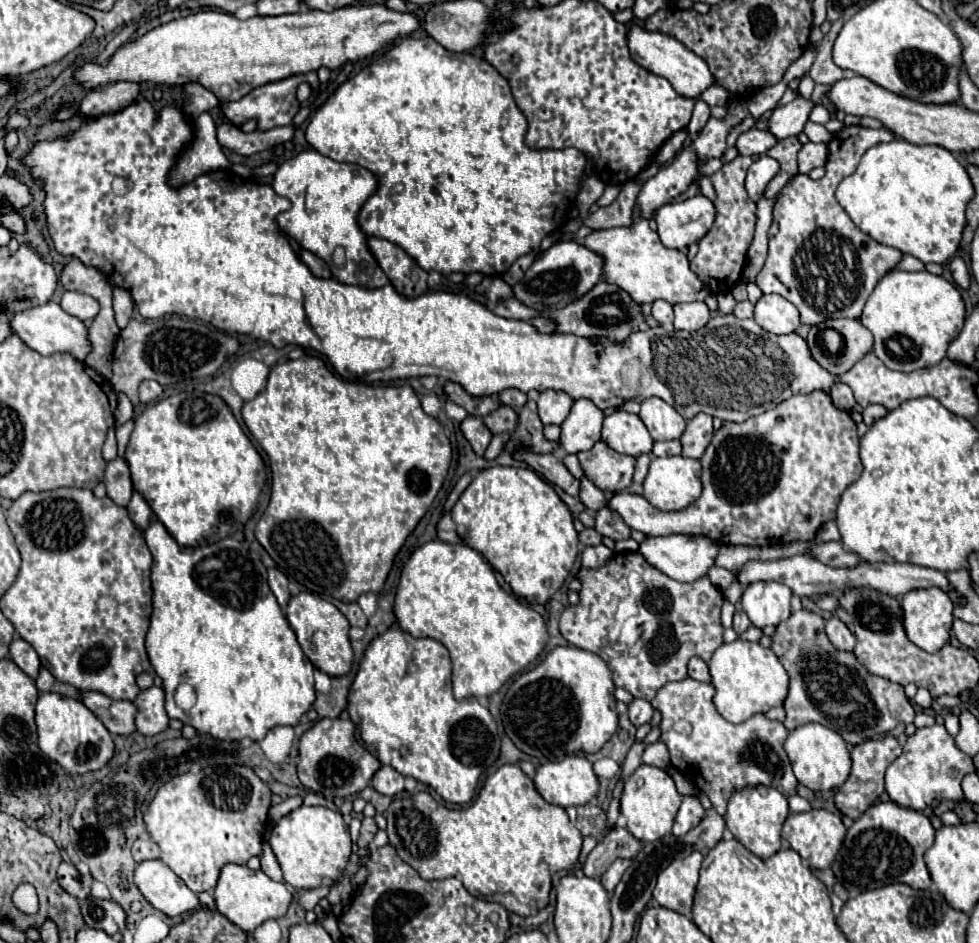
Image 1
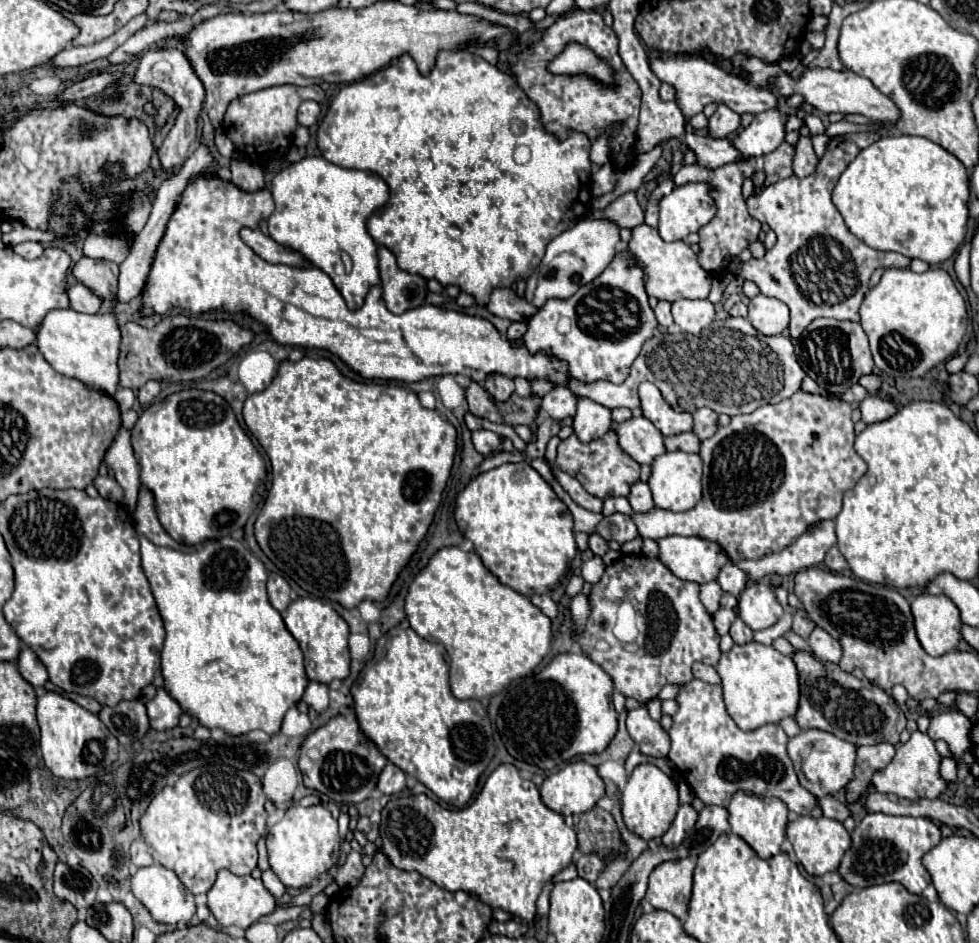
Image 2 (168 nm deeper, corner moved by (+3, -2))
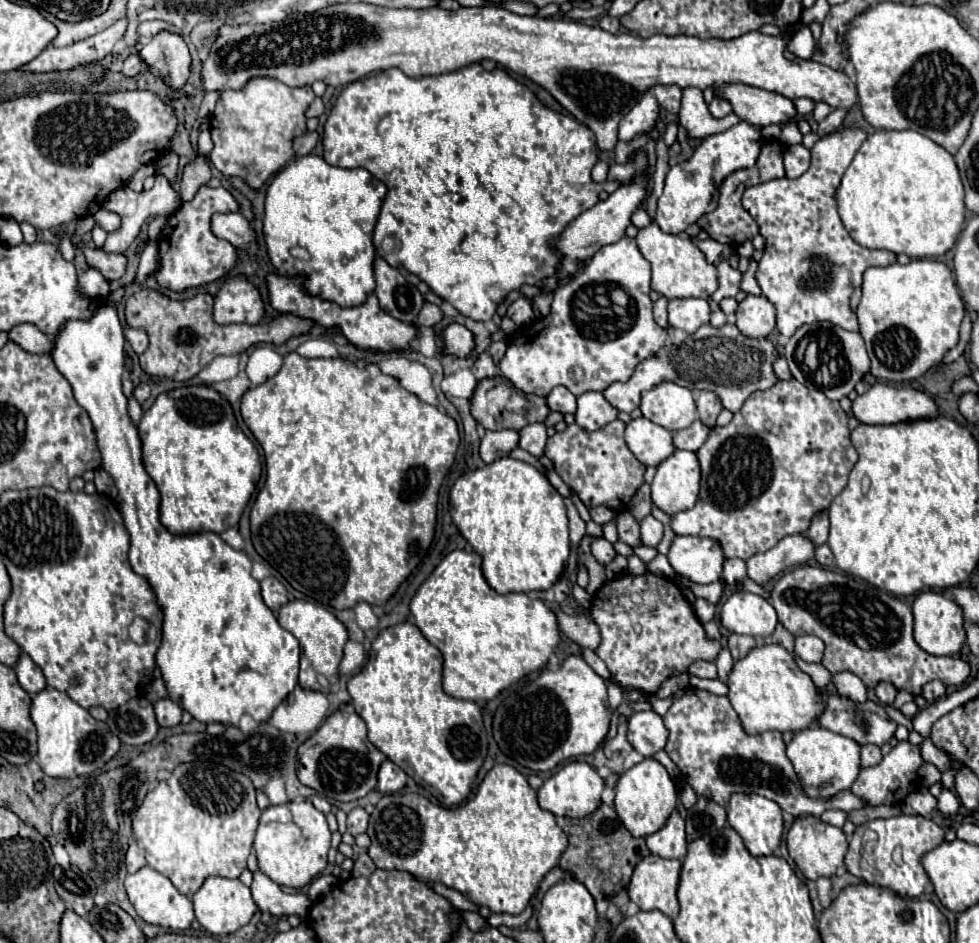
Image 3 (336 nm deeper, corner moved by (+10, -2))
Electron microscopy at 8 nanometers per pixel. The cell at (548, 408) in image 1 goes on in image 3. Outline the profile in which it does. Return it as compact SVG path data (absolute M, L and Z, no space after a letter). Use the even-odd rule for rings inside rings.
M554 387L552 393L546 397L550 411L560 411L560 413L574 413L576 411L576 397L566 391L566 387Z

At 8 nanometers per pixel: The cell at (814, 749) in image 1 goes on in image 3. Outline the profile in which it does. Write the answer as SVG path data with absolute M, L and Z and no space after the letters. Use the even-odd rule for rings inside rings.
M818 725L796 731L786 747L786 755L792 761L798 779L802 781L802 789L810 797L832 797L844 789L850 789L860 771L860 745Z

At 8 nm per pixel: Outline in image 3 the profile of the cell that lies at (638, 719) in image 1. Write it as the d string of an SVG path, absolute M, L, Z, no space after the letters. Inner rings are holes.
M640 711L628 719L628 741L640 755L652 757L656 751L664 749L668 729L654 711Z

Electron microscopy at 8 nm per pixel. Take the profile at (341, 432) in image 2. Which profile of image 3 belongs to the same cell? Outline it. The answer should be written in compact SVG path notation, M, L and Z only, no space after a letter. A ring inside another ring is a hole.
M298 353L284 355L284 365L272 379L244 393L240 413L256 441L262 445L268 465L266 485L258 493L250 511L252 543L258 555L268 561L296 591L304 593L308 599L320 605L330 605L334 609L352 609L360 601L366 601L370 605L384 605L398 589L398 585L420 563L434 537L438 489L442 485L446 469L450 469L454 461L460 441L456 421L450 415L440 413L434 405L422 403L416 395L408 393L396 377L384 375L376 365L366 365L364 369L358 369L346 359L306 359Z

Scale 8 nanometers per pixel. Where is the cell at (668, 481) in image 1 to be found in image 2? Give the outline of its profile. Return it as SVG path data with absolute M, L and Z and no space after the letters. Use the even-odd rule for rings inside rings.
M673 451L663 453L657 457L651 465L651 479L649 487L653 491L655 507L667 509L667 511L689 511L697 505L701 499L701 457L695 453L685 451Z

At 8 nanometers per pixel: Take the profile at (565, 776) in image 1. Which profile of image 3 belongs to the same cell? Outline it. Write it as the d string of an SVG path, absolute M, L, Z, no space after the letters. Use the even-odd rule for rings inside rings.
M570 761L556 775L546 779L544 785L538 789L538 805L554 815L586 817L590 815L590 811L596 811L596 807L600 805L602 789L604 789L604 779L596 773L594 767L590 767L584 761Z

